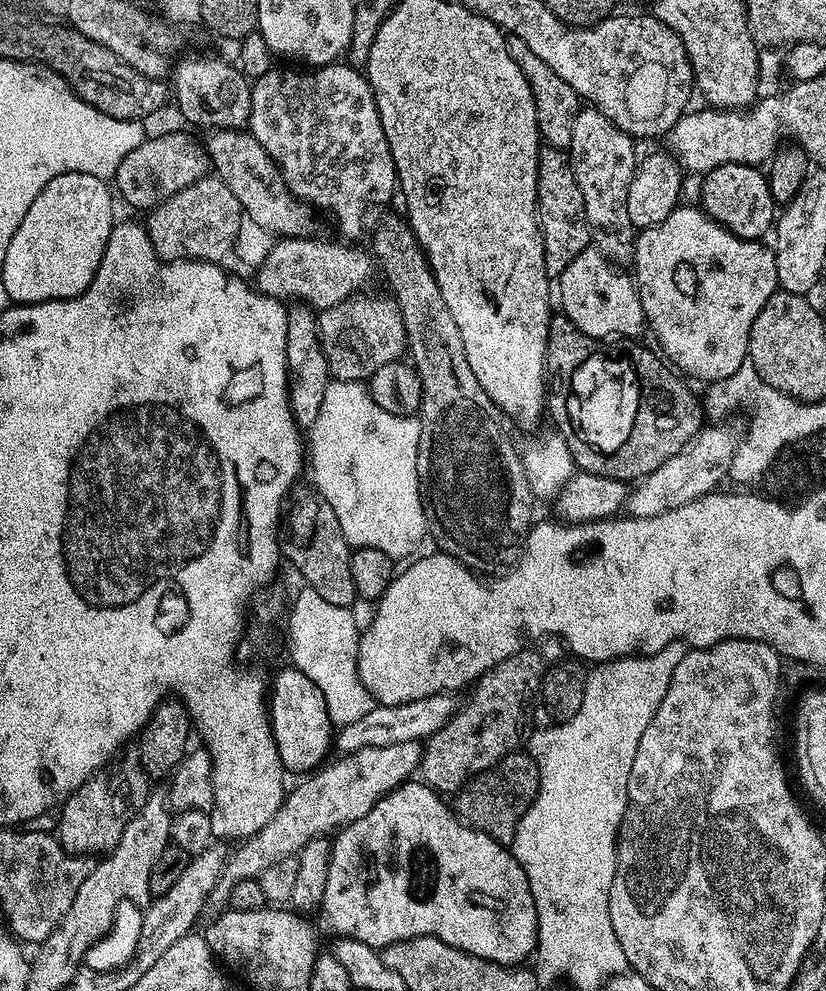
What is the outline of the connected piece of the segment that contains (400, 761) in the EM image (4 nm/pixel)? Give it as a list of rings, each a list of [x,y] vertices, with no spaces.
[[[414,741],[396,742],[394,745],[386,746],[370,746],[357,752],[341,755],[338,758],[341,760],[336,760],[333,764],[330,764],[331,762],[325,763],[323,767],[313,771],[307,778],[301,779],[304,781],[293,792],[291,789],[285,795],[278,814],[274,814],[274,818],[270,818],[270,822],[266,822],[266,826],[262,826],[262,830],[258,830],[258,834],[249,836],[247,840],[243,841],[237,847],[240,848],[237,852],[233,851],[229,855],[222,874],[212,891],[211,903],[213,905],[215,903],[221,904],[221,906],[227,905],[228,896],[234,890],[234,886],[238,886],[238,882],[259,878],[270,866],[274,866],[274,862],[278,862],[282,858],[296,856],[312,839],[335,833],[345,824],[352,824],[358,818],[370,814],[370,810],[383,796],[390,794],[399,784],[405,783],[411,777],[408,775],[419,769],[421,755],[421,745]]]

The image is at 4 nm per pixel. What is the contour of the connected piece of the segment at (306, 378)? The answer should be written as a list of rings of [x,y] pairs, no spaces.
[[[299,302],[288,308],[284,347],[288,367],[288,405],[301,430],[312,429],[315,420],[318,419],[318,409],[322,407],[322,398],[326,394],[326,386],[330,379],[326,354],[320,345],[317,319],[317,313],[313,309]]]

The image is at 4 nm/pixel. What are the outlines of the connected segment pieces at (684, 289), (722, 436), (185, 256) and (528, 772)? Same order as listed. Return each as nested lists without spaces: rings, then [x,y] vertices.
[[[677,206],[661,224],[653,228],[643,229],[643,231],[637,235],[631,259],[631,263],[633,265],[636,264],[634,283],[636,292],[639,294],[640,301],[642,302],[644,323],[647,331],[649,333],[652,331],[653,338],[660,343],[661,350],[659,349],[659,351],[662,353],[663,359],[667,361],[677,373],[683,374],[685,377],[693,376],[696,380],[713,382],[730,377],[730,375],[738,371],[739,367],[748,360],[748,347],[744,345],[744,336],[750,338],[750,326],[754,326],[754,318],[758,318],[762,306],[766,306],[768,299],[778,290],[776,282],[776,254],[771,247],[763,248],[762,245],[755,244],[752,240],[739,240],[734,233],[727,232],[727,230],[723,228],[725,225],[721,223],[721,221],[712,219],[707,212],[701,211],[699,207],[684,207],[685,206]]]
[[[710,424],[703,427],[678,454],[674,454],[674,457],[664,462],[658,470],[652,471],[639,481],[639,484],[629,491],[625,511],[632,518],[658,517],[715,491],[731,471],[733,454],[738,443],[738,432],[736,436],[734,429],[724,425],[728,424]]]
[[[215,174],[204,176],[198,182],[186,186],[186,190],[174,194],[169,200],[158,205],[157,208],[151,209],[147,216],[148,237],[157,256],[164,262],[169,260],[223,261],[223,256],[226,254],[228,256],[233,251],[236,237],[242,231],[242,224],[240,224],[242,213],[238,198],[234,198],[230,186],[226,186],[226,182],[222,182],[220,177]]]
[[[517,750],[505,756],[495,768],[473,776],[455,793],[454,811],[465,824],[494,838],[500,844],[511,845],[522,814],[532,804],[540,789],[538,766],[527,751]]]

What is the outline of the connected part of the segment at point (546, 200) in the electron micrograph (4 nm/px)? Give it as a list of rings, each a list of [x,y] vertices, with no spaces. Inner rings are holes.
[[[541,147],[536,175],[536,214],[540,221],[540,237],[544,243],[544,261],[549,277],[559,278],[562,270],[590,246],[588,223],[584,220],[582,190],[574,178],[572,161],[563,151]]]

